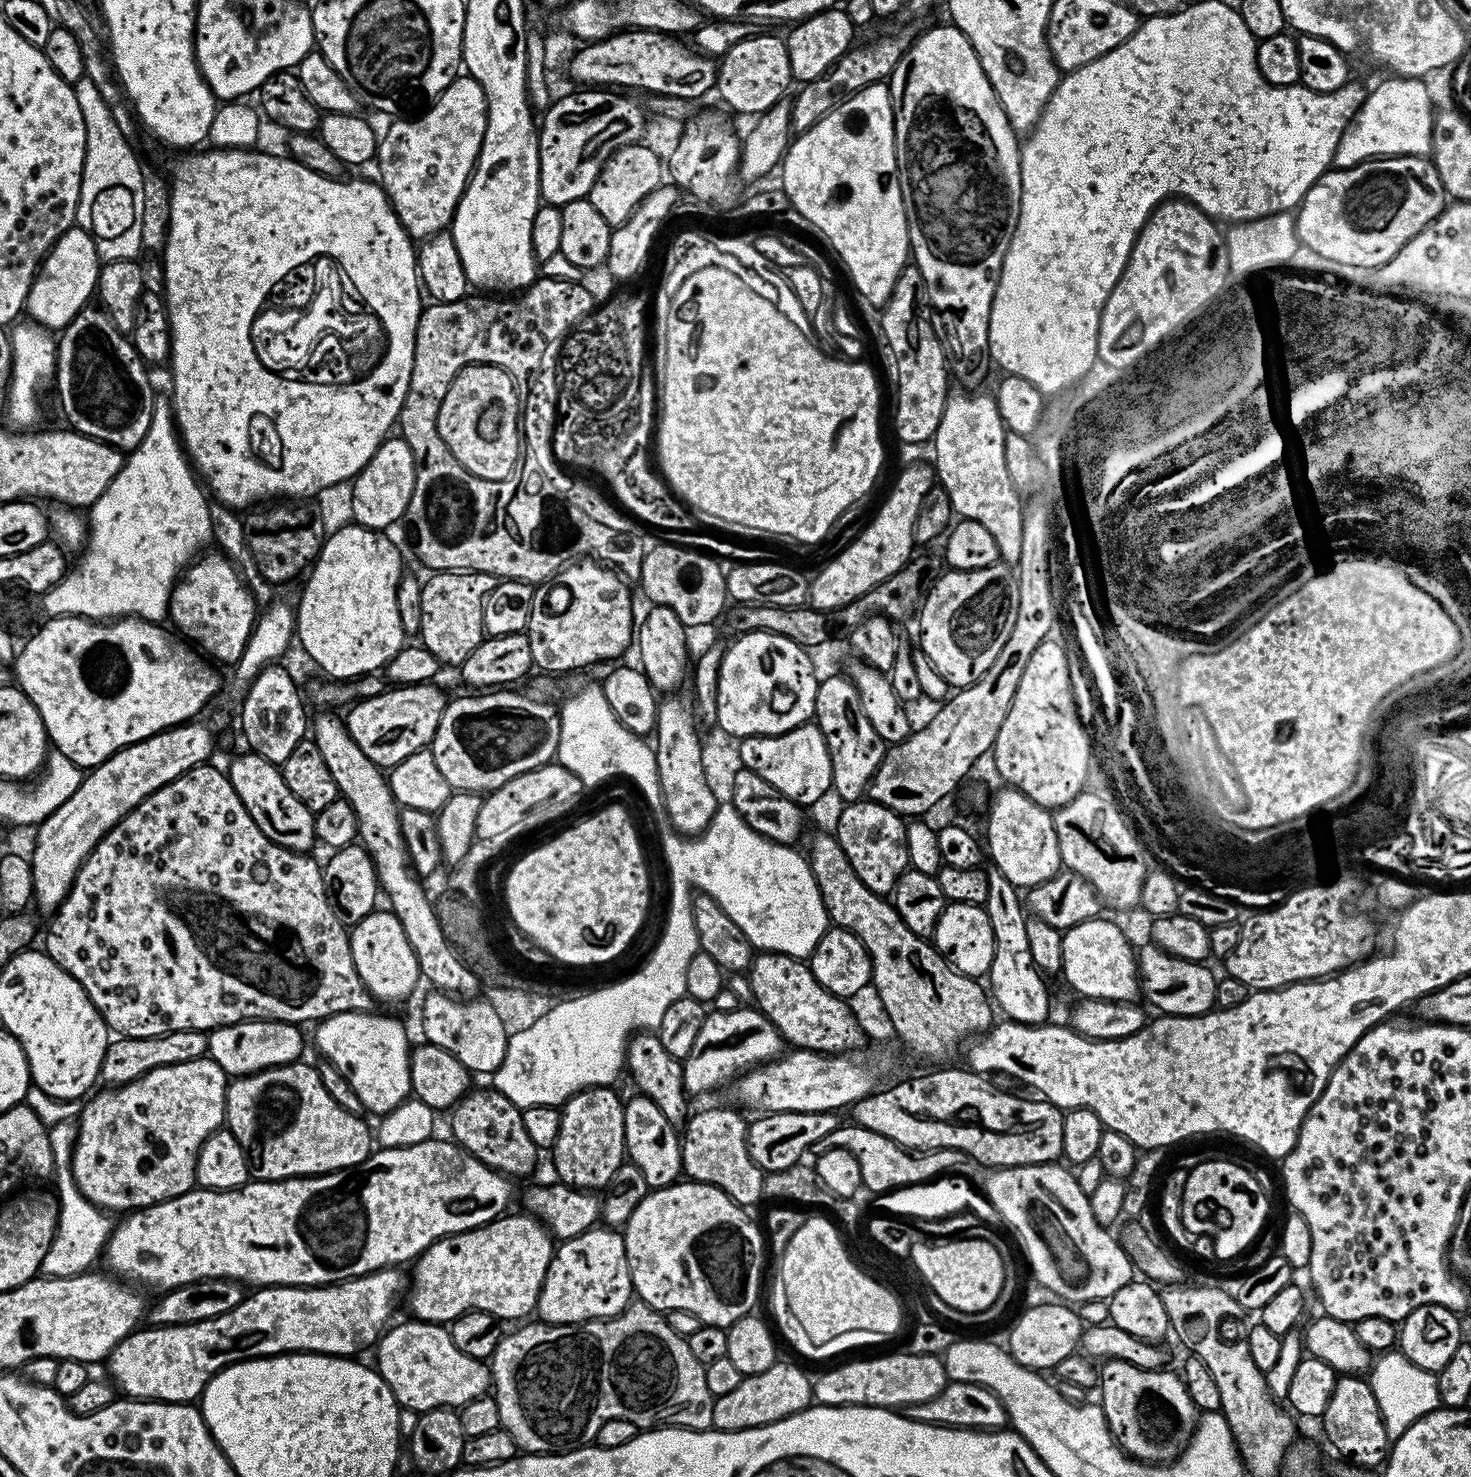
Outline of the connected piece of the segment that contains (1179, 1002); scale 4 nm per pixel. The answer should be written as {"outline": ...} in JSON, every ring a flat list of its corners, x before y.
{"outline":[[1148,946,1138,956,1138,980,1142,985,1142,996,1157,1008,1157,1013,1166,1016,1202,1016,1213,1011,1216,980,1208,966,1204,962,1174,958,1155,946]]}

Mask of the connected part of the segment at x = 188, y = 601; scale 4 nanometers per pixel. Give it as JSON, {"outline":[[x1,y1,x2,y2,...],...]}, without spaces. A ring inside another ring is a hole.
{"outline":[[201,555,183,569,176,585,172,587,168,616,176,623,175,631,185,641,193,645,196,643,195,647,213,661,221,660,232,666,240,659,251,637,258,617,258,605,252,599,248,585,241,579,235,565,227,556,215,555]]}

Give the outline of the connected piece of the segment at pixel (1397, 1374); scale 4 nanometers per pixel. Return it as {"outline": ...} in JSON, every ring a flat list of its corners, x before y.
{"outline":[[1396,1350,1379,1355,1371,1365,1368,1381,1382,1410,1390,1440,1400,1437,1414,1421,1441,1407,1435,1373,1422,1370]]}

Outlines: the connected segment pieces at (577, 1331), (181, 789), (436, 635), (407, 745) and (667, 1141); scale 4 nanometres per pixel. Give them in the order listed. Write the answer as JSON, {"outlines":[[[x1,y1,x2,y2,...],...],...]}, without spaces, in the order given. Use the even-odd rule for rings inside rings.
{"outlines":[[[633,1302,628,1305,618,1313,617,1316,611,1316,609,1320,587,1320,586,1322,578,1322,577,1324,546,1324,543,1322,535,1322,536,1324,525,1323,523,1326,525,1328,520,1328,517,1332,512,1332,507,1336,507,1334,501,1335,498,1346,494,1350,494,1354,490,1357,490,1365,492,1364,492,1380,496,1383,496,1389,494,1389,494,1395,496,1401,498,1402,498,1414,500,1415,500,1426,509,1433,511,1438,515,1441,517,1447,528,1454,543,1455,543,1454,554,1454,561,1451,571,1451,581,1447,587,1447,591,1445,595,1440,594,1436,598,1435,604,1427,607,1426,608,1420,621,1420,624,1424,633,1424,636,1430,655,1430,658,1428,667,1427,682,1427,690,1429,693,1434,704,1434,712,1428,712,1402,714,1399,713,1392,710,1386,707,1385,707,1374,705,1372,705,1365,700,1364,699,1360,694,1358,694,1353,690,1350,687,1339,678,1334,674,1334,674,1330,670,1330,668,1325,668,1317,663,1312,656,1312,650,1307,649,1304,641,1304,639,1302]],[[212,762,200,763,149,793,93,846,77,872,76,881,68,896,55,909,53,916,56,917,48,924,48,937,45,938,43,947,46,955,63,972,71,974,83,986,93,1006,100,1009,109,1029,121,1037,134,1040,167,1036,170,1032,207,1034,213,1028,242,1024,246,1020,282,1020,286,1024,300,1026,303,1025,303,1020,319,1022,338,1012,363,1009,370,996,352,961,349,929,342,923,328,898,321,861,319,864,310,857,311,855,278,846,270,838,266,838,266,834,258,830,258,822,254,822,246,806,242,806,242,798,238,798,227,775,221,769,219,772]],[[449,570,439,574,429,575,429,580,423,581,421,590,421,624,419,639,426,642,426,647,432,652,437,653,440,648,440,640,448,640,452,648,460,644,460,640,472,640,473,645,481,644,486,639,484,623,482,622,482,606,484,605,484,596,490,594,498,583,497,577,491,576,489,572,465,572]],[[429,682,396,686,391,690,384,691,380,696,361,700,351,705,350,711,347,713,349,716,346,716,346,727,350,738,354,738,358,750,362,750,362,754,366,754,366,758,370,758,370,762,374,762,377,768,392,770,403,760,410,758,410,754,427,749,431,745,446,703,446,696,443,696,434,685,435,683]],[[636,1094,632,1101,629,1099,625,1103,624,1129,627,1159,636,1164,638,1170,642,1170,649,1189,665,1188,681,1179,680,1172,685,1171,681,1137,676,1137,677,1129,650,1097]]]}

